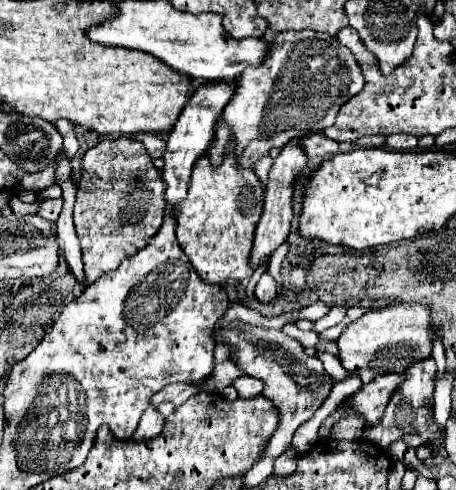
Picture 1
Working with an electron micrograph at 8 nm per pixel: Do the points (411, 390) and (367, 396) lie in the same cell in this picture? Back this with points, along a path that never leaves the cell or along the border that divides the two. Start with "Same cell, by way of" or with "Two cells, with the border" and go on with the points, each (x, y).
Two cells, with the border (367, 426), (378, 426), (382, 422), (390, 399), (393, 398), (396, 391), (401, 390), (401, 386), (405, 383), (404, 374)

